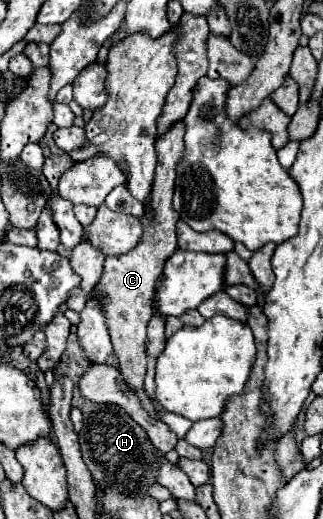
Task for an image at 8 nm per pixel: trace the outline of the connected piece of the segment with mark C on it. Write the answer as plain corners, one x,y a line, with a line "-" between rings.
177,121
173,123
165,135
161,135
155,143
159,165
155,169
155,181
153,181
153,205
155,205
155,219
153,229
149,229
149,221
141,219
145,225
145,237
141,237
141,245
137,249
131,249
125,255
115,255
105,259
105,271
95,289
101,289
109,295
107,301
107,317
109,317
109,333
115,353
119,355
119,369
131,389
137,391
141,401
145,403
145,409
149,415
157,417
157,411
153,409
151,401
147,399
143,391
143,377
145,377
145,341
147,341
147,323
153,317
151,313
151,299
155,295
155,281
161,275
163,261
171,257
171,253
177,249
177,237
175,237
175,225
179,221
177,211
173,209
173,191
175,191
175,175
177,165
181,163
185,155
185,123

